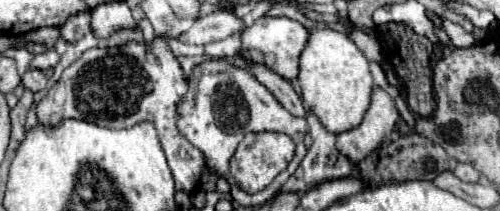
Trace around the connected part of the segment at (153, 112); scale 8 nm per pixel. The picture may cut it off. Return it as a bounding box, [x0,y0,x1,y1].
[37,36,207,194]

